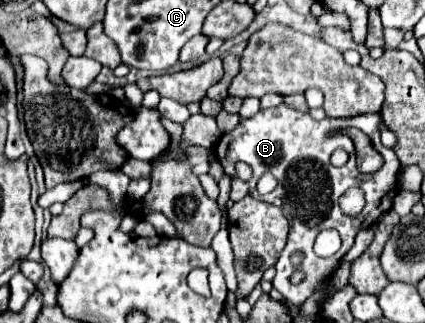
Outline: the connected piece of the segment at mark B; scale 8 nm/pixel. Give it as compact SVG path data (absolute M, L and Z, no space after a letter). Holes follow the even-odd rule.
M285 103L277 105L277 107L269 107L269 109L261 109L257 115L249 117L249 119L241 119L237 123L237 127L229 133L223 133L221 139L215 145L215 159L223 165L225 175L231 179L231 191L229 191L229 199L231 201L241 201L243 197L255 197L259 201L265 203L273 203L277 205L283 215L289 219L289 239L285 245L285 251L281 253L275 269L275 279L273 279L273 287L283 293L291 303L295 303L297 307L301 307L301 303L315 291L317 283L321 279L327 277L327 273L339 263L339 259L351 249L355 235L361 229L367 229L375 223L375 219L379 219L379 215L383 215L383 211L389 211L393 207L393 197L399 191L399 173L401 173L401 163L395 155L393 149L387 149L385 145L381 145L379 141L379 115L377 113L367 113L367 115L355 115L355 119L331 119L325 117L321 121L313 119L309 113L301 113L295 111L291 107L287 107ZM337 127L357 127L363 133L367 133L367 137L371 139L371 145L385 157L385 163L379 171L363 175L355 169L355 145L347 135L333 135L333 137L325 137L331 129ZM335 149L345 149L349 153L349 161L343 167L333 167L331 165L331 153ZM237 161L245 161L251 165L253 169L253 177L251 181L241 181L235 173L235 163ZM263 173L273 173L277 179L277 187L267 193L267 195L259 195L257 193L257 179ZM351 187L359 187L365 193L365 207L359 215L355 217L347 217L341 213L339 209L339 197L351 189ZM293 229L305 229L305 243L303 243L303 251L305 259L303 265L293 267L289 263L289 257L293 253ZM323 229L337 229L341 239L343 239L343 249L339 249L333 257L319 257L313 251L313 243L319 231ZM295 271L303 271L305 279L297 286L291 283L291 275Z

